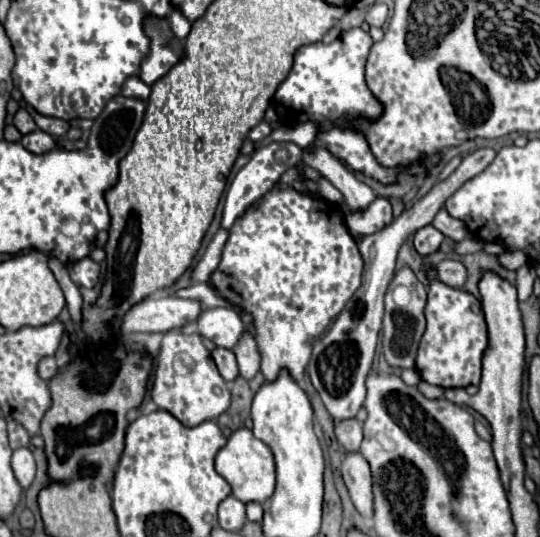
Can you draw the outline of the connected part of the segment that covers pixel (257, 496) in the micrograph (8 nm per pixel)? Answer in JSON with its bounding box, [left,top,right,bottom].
[216,427,276,503]

